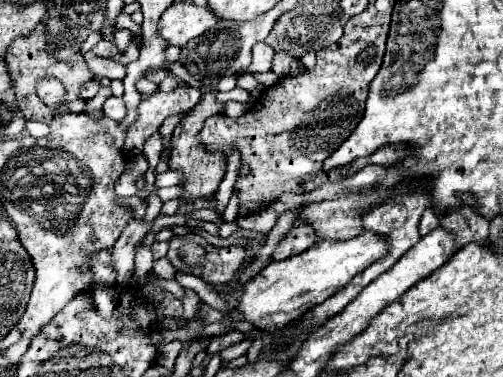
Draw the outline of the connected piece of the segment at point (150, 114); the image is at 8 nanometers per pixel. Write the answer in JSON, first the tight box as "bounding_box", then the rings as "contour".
{"bounding_box":[124,86,200,154],"contour":[[[178,86],[176,90],[162,94],[154,92],[138,106],[138,116],[128,128],[124,148],[128,154],[140,154],[144,142],[162,126],[162,122],[180,112],[190,112],[200,100],[200,90],[190,86]]]}

